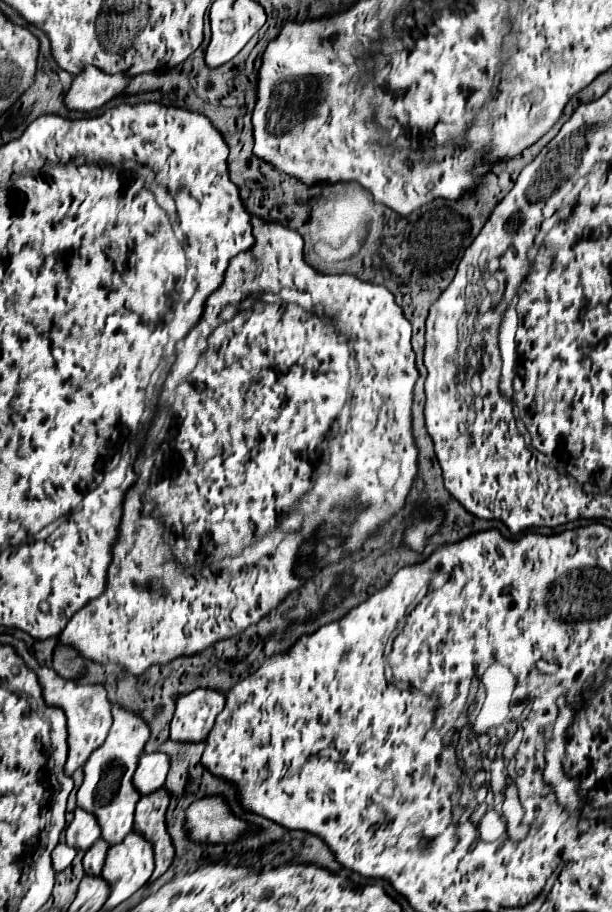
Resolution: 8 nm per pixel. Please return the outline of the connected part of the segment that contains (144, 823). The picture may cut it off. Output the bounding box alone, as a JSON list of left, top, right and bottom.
[133,788,175,882]

